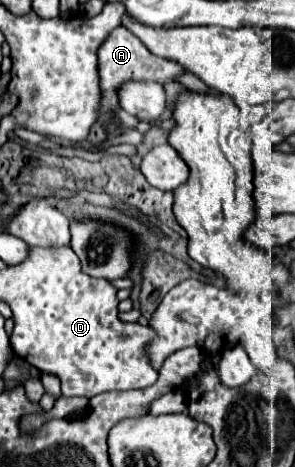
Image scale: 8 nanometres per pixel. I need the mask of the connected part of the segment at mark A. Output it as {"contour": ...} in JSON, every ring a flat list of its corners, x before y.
{"contour":[[118,27,114,29,106,39,104,43,100,45,98,49,98,71,100,71,100,89,102,89,102,105,106,109,118,105,118,87,124,83,124,81,130,81,130,79,142,79,142,81,154,81,154,83,166,83,170,81,172,77,180,75,184,69,176,63,176,61,170,61,170,59,164,59,164,57,158,57,154,53,150,53,142,41,138,37,134,37,128,29,124,27]]}

